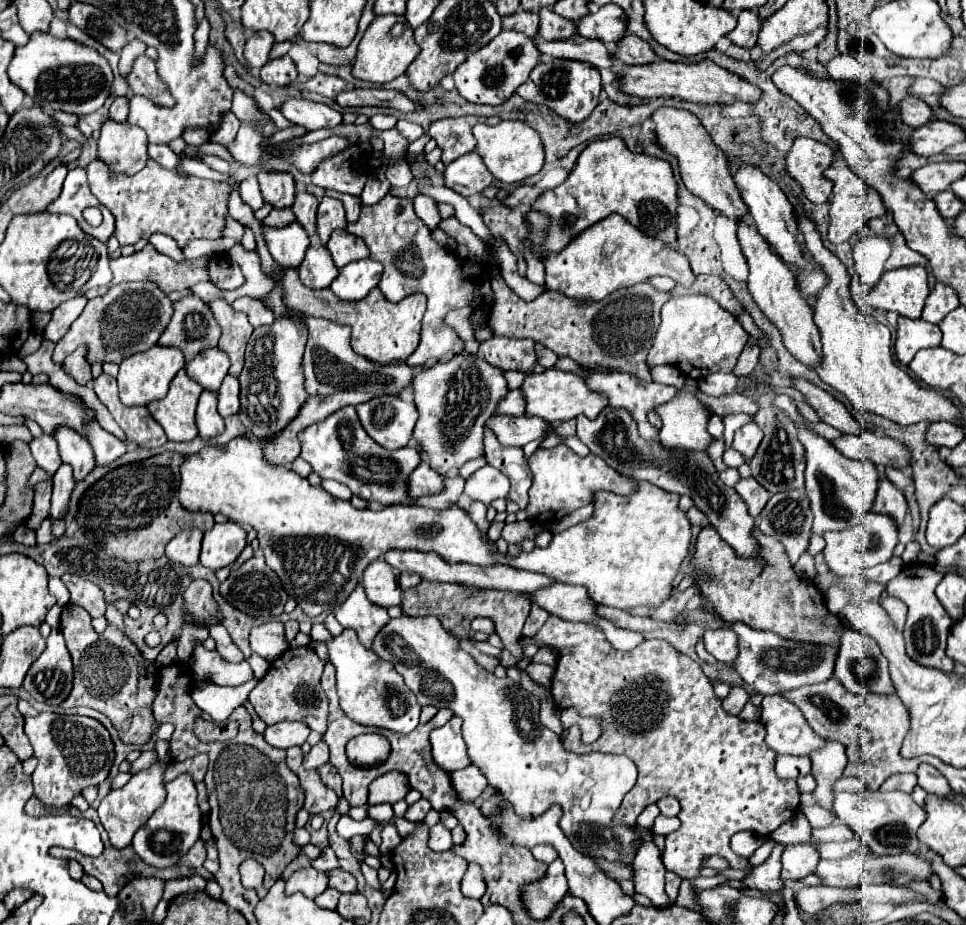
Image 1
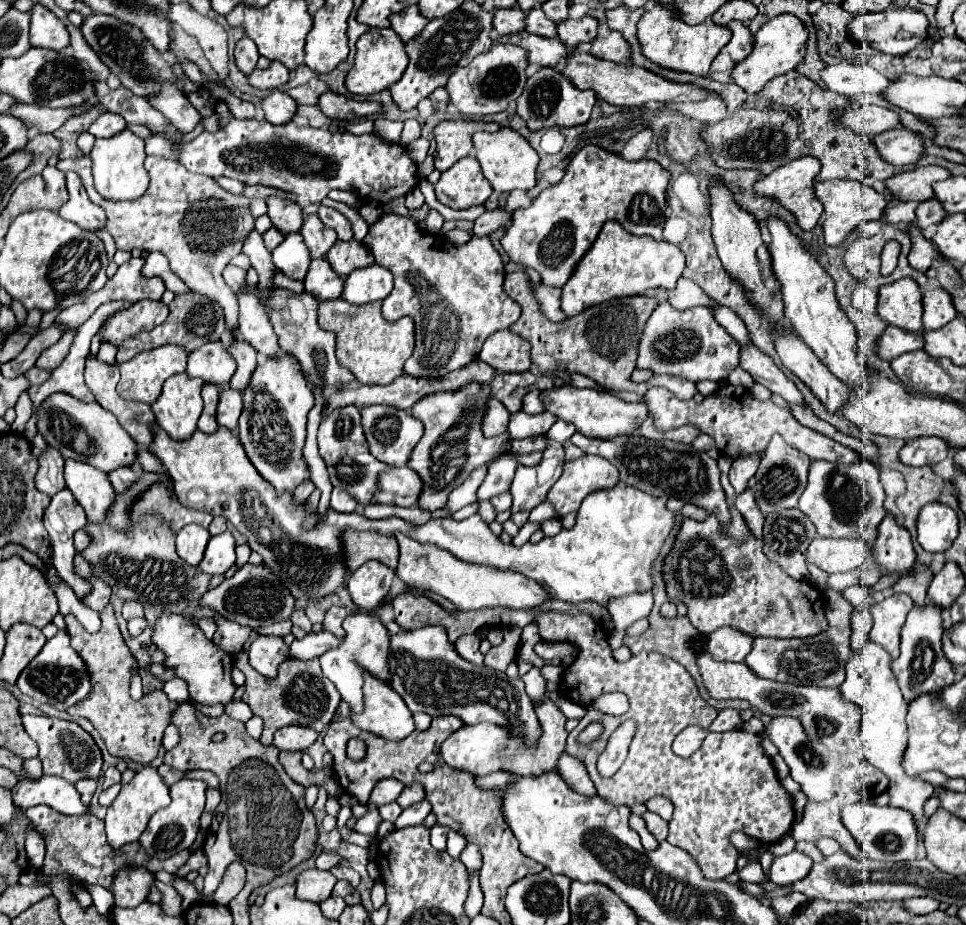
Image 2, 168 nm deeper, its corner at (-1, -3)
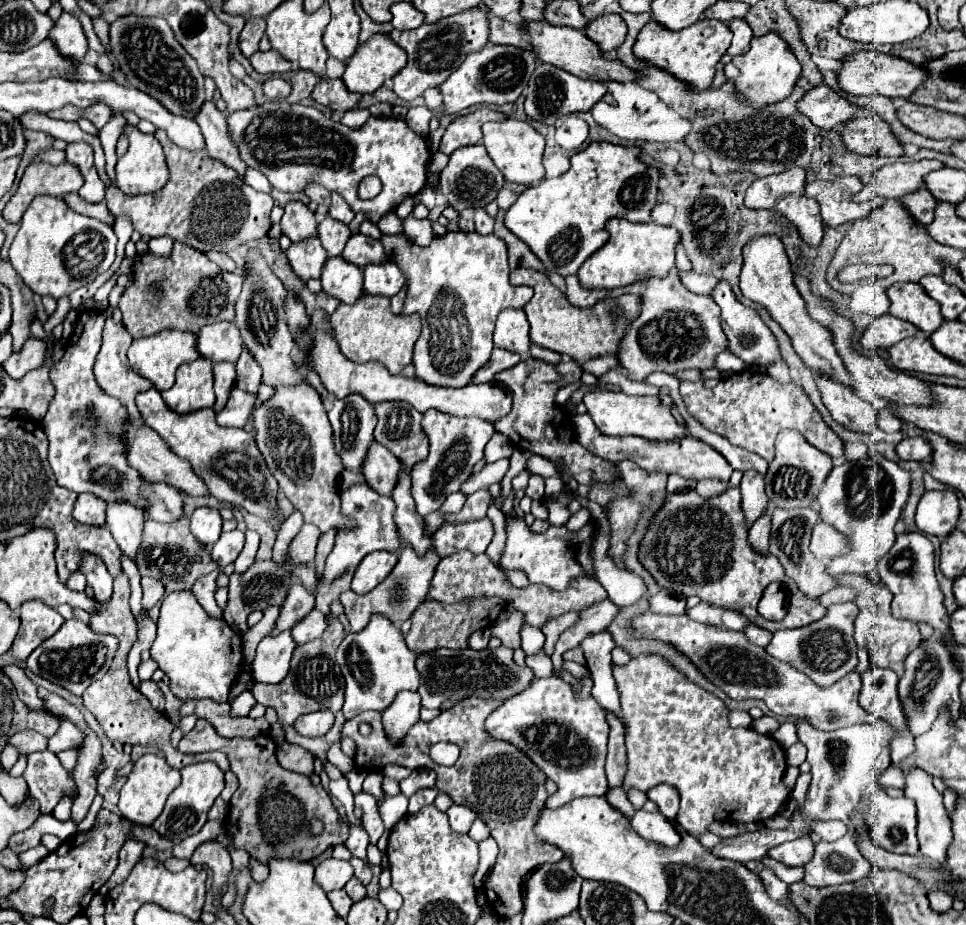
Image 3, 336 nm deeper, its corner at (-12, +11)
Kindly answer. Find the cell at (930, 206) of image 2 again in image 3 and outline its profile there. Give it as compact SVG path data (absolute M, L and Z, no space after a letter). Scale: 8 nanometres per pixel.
M920 188L908 196L902 196L902 202L906 204L906 208L910 208L912 216L916 216L916 220L920 220L920 224L924 224L924 226L932 224L938 202L932 196L932 192L928 192L928 188Z

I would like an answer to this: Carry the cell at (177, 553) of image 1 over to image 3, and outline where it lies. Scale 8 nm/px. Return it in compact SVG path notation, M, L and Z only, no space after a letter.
M196 508L190 524L192 536L204 546L212 546L222 532L222 518L216 508Z

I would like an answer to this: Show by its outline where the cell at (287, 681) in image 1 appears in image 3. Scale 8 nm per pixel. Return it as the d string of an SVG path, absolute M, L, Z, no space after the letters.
M334 616L328 618L328 630L318 640L312 640L294 650L292 668L280 684L264 684L264 682L254 684L252 694L254 694L256 702L260 702L264 706L272 706L278 712L280 726L294 724L294 720L298 716L308 714L308 712L318 712L318 710L338 712L342 708L346 684L344 684L344 676L334 660L334 652L336 652L338 644L344 640L344 636L346 634L344 634L342 624Z

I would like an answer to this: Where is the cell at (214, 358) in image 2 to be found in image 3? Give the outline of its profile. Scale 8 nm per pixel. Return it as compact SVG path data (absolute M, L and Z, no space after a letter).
M216 322L198 332L198 352L212 362L236 362L242 352L242 336L232 322Z

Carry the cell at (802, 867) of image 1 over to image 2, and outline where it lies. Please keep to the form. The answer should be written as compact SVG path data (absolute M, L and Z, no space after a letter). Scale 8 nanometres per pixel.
M789 852L789 854L783 854L783 856L777 856L771 864L771 870L769 870L769 880L773 884L793 884L801 878L805 878L809 874L813 866L813 860L809 856L805 856L803 852Z

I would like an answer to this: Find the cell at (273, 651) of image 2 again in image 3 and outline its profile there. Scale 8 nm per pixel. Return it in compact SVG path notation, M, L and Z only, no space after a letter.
M284 630L276 636L266 636L258 644L258 650L252 662L254 680L266 682L266 684L276 684L284 680L290 668L290 656L294 648L296 648L296 642L290 630Z

